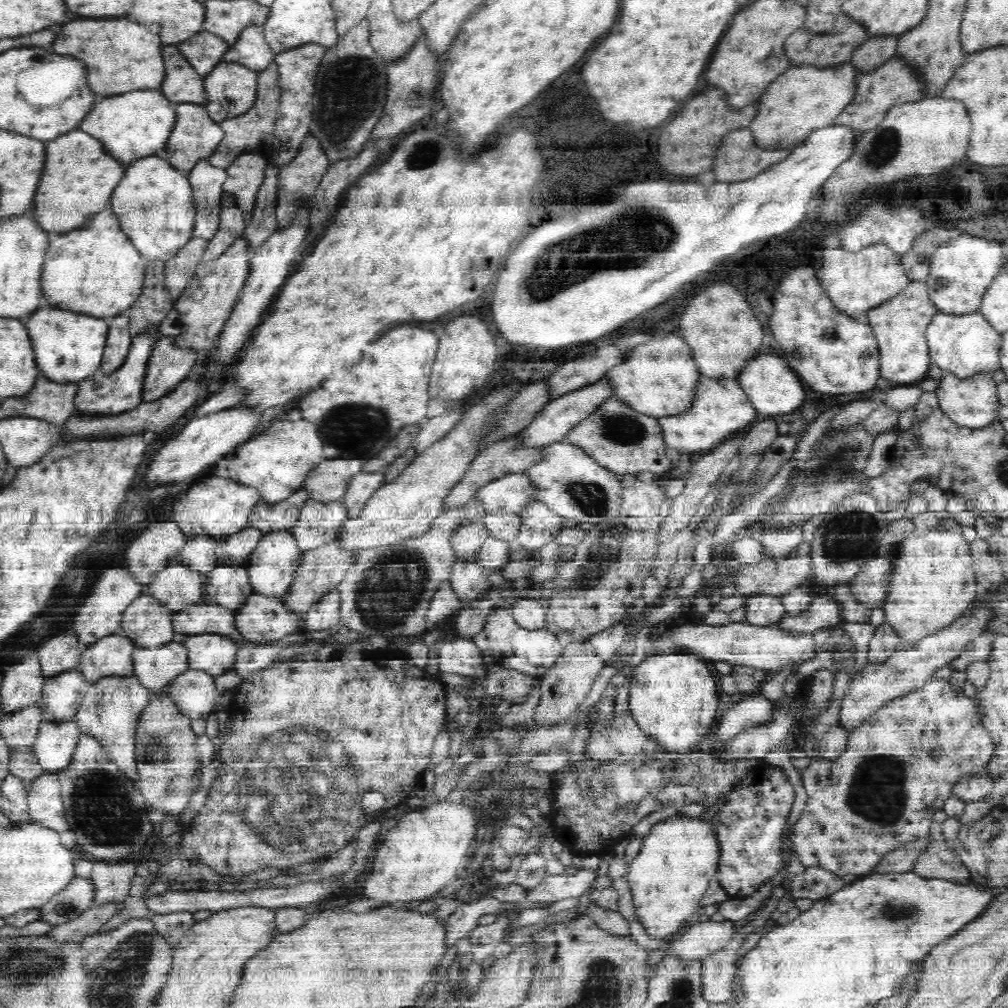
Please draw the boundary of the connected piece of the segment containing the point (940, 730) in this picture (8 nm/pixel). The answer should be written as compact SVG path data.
M933 676L930 677L922 688L904 696L892 698L884 706L870 711L859 722L858 726L849 730L846 748L838 758L828 762L820 757L808 760L801 765L801 778L808 799L800 818L794 822L794 826L791 829L790 844L792 844L792 856L806 869L818 866L834 872L838 877L842 877L845 874L855 874L859 878L860 876L873 873L887 852L898 848L899 844L905 841L910 842L914 838L929 834L933 814L940 810L944 799L951 795L951 784L954 784L959 778L968 778L970 775L984 775L986 763L990 760L994 749L992 737L980 718L975 700L969 698L968 695L965 696L961 686L952 683L950 679L936 680Z

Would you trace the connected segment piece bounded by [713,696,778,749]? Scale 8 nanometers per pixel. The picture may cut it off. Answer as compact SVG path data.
M762 696L736 698L733 707L723 714L716 727L716 734L713 736L717 742L715 749L719 747L720 742L741 730L772 724L776 720L777 708L775 702L771 702Z

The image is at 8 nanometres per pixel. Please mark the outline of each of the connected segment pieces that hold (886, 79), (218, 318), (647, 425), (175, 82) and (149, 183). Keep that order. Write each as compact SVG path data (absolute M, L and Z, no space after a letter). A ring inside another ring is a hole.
M889 61L872 73L857 74L853 87L852 102L842 109L842 112L832 120L830 125L846 129L857 137L874 130L891 106L924 99L916 75L912 74L909 67L904 66L904 63L900 61Z
M241 237L216 260L202 260L184 292L160 324L159 336L169 338L176 349L200 354L206 351L223 329L226 319L239 297L248 272L250 252Z
M612 398L566 434L564 441L583 448L596 462L607 466L621 478L652 476L660 478L672 471L671 452L665 445L662 425L657 418L630 408L624 401Z
M178 44L163 45L166 77L160 86L161 92L175 105L178 103L198 103L204 105L209 100L204 76L196 72L188 59L180 51Z
M150 155L136 160L128 168L128 174L122 178L120 186L114 192L114 212L120 218L122 230L132 238L136 248L146 254L147 260L167 261L193 237L196 216L195 190L192 189L187 172L179 170L166 158Z

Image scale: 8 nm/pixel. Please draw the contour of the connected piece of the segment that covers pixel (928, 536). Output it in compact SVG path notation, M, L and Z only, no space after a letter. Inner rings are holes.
M935 528L919 537L907 536L894 554L896 570L883 610L888 624L903 644L932 636L951 626L976 600L979 583L969 545L958 531Z

